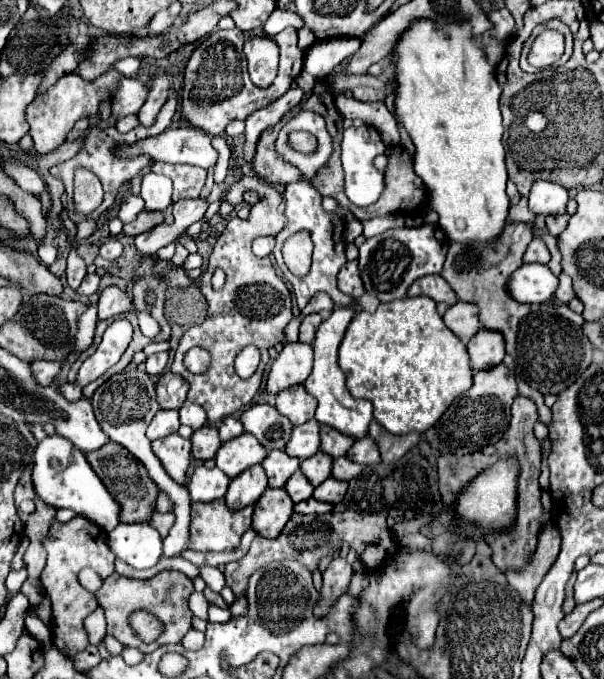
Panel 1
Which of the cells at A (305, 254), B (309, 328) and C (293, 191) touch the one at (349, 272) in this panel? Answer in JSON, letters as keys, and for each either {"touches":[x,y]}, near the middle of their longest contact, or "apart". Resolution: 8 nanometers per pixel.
{"A":"apart","B":"apart","C":{"touches":[339,288]}}

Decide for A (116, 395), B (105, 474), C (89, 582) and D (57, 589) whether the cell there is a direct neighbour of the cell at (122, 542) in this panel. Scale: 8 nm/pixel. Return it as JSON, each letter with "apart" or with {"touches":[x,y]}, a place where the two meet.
{"A":{"touches":[162,546]},"B":{"touches":[134,522]},"C":"apart","D":{"touches":[108,546]}}

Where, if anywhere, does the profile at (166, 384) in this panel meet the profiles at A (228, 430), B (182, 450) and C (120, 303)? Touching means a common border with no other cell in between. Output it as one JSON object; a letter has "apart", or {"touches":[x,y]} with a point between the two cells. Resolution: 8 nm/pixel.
{"A":"apart","B":"apart","C":"apart"}

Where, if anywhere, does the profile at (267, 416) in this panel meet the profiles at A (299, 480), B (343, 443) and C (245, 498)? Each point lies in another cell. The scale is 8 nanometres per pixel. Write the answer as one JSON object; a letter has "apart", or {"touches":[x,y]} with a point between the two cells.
{"A":"apart","B":"apart","C":"apart"}

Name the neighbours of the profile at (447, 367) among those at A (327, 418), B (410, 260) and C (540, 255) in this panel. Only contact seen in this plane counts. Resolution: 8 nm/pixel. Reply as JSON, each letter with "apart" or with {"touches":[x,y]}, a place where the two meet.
{"A":{"touches":[345,373]},"B":{"touches":[393,300]},"C":"apart"}

